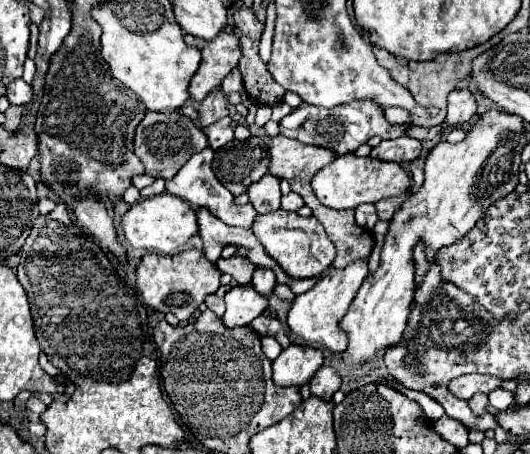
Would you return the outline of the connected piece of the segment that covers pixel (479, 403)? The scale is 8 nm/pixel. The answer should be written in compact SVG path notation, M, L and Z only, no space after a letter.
M475 393L471 399L469 399L469 407L475 415L483 415L485 413L485 407L487 407L487 395L485 393Z

